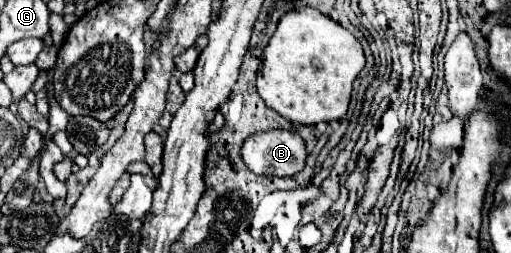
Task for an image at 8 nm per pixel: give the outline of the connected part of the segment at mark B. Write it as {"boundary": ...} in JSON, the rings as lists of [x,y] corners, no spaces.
{"boundary":[[[285,129],[253,133],[241,145],[241,159],[255,175],[291,177],[305,167],[305,157],[305,141]]]}

